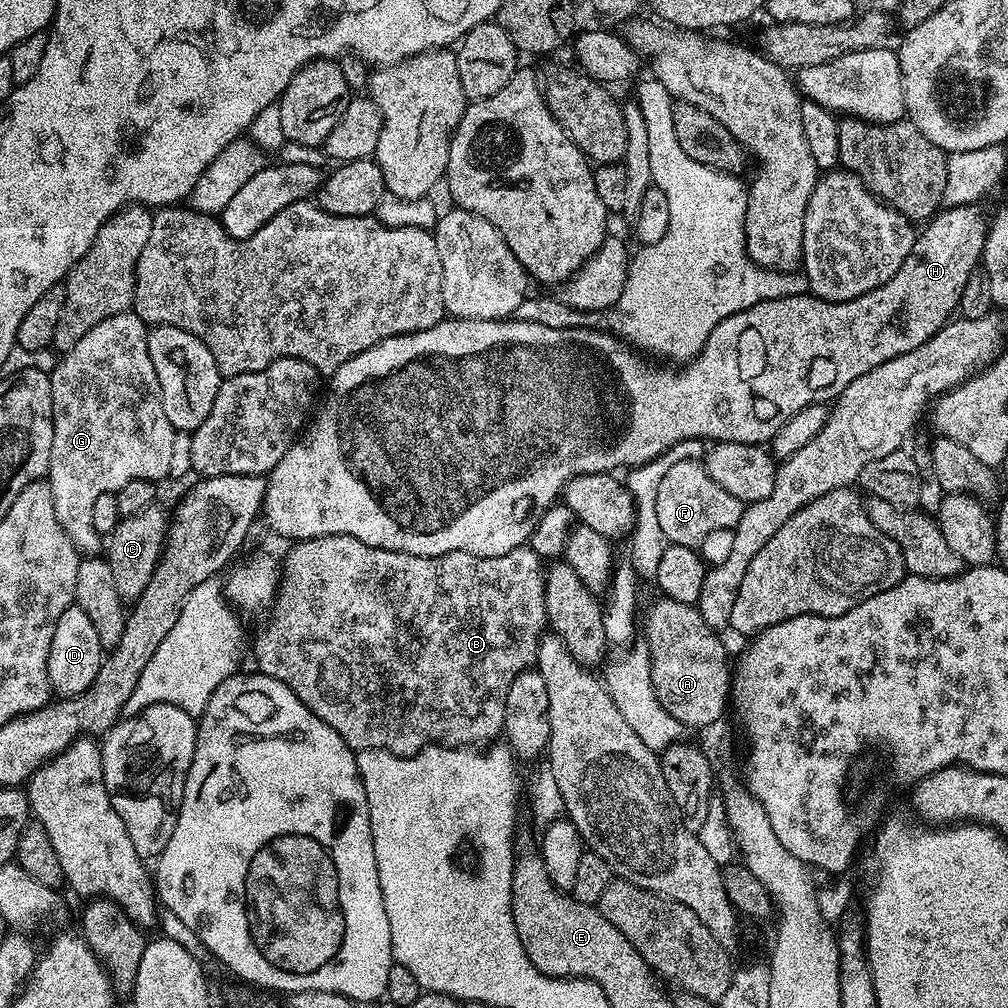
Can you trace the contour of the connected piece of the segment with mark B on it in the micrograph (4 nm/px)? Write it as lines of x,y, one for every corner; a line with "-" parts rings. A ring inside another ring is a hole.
323,536
322,538
314,538
313,540
302,540
293,543
289,548
292,549
286,554
283,553
282,556
280,586
276,594
276,599
271,605
270,611
267,613
267,616
269,615
268,621
261,626
260,633
257,634
256,641
252,644
252,652
256,655
256,664
260,667
257,668
259,675
274,678
278,682
285,684
290,690
294,690
294,694
300,701
302,701
314,715
322,718
322,722
326,722
326,726
338,730
341,738
356,752
370,750
371,748
383,748
385,752
389,752
395,756
416,756
422,749
429,746
443,746
446,748
484,746
492,742
487,742
487,740
492,740
495,736
499,737
501,733
503,733
506,690
510,690
510,682
514,682
514,678
518,678
518,674
529,671
529,669
535,665
536,651
540,645
540,638
545,635
546,625
548,624
546,602
544,601
544,577
546,575
546,568
542,563
541,556
537,554
534,549
521,546
501,556
475,556
469,552
447,552
441,556
419,556
418,554
410,554
409,552
395,552
394,550
386,550
385,548
375,548
366,542
358,542
358,538
350,538
349,536

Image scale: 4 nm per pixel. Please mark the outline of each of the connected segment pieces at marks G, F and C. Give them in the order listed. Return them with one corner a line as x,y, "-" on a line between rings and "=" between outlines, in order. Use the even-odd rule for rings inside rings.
131,310
119,312
94,326
69,352
63,353
52,369
52,421
54,442
46,482
54,494
54,514
64,525
76,551
84,556
99,556
102,537
94,530
94,502
102,494
122,490
131,480
160,482
170,473
174,438
178,435
163,409
162,390
148,349
149,325
=
698,460
678,462
662,478
662,486
658,486
658,526
662,526
662,534
666,534
669,544
696,548
713,530
735,529
745,507
745,501
718,486
710,478
707,467
=
159,503
151,504
138,514
123,517
120,525
106,538
106,559
110,571
114,573
118,594
126,602
135,602
142,594
142,590
146,590
164,551
170,516
169,513
167,516
160,507

